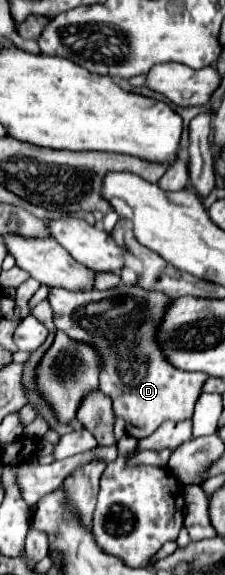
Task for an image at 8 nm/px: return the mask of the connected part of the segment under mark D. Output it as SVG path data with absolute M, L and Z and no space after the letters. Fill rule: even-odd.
M119 285L109 291L75 293L67 289L51 289L47 301L53 309L55 327L71 339L91 341L103 349L103 381L101 391L111 397L113 411L125 421L131 437L143 439L155 433L165 421L185 421L193 415L195 401L207 379L205 373L179 371L159 357L155 345L155 325L163 315L163 305L171 301L163 293L149 293L141 287Z

